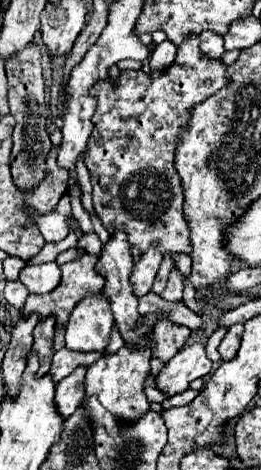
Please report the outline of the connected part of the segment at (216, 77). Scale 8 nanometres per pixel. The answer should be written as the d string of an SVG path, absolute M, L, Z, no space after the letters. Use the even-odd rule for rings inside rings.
M186 36L184 44L177 47L176 58L158 78L146 76L142 70L138 72L120 72L118 88L112 88L112 80L98 82L92 88L92 94L98 98L98 108L92 116L94 130L88 140L88 156L86 166L92 176L94 186L94 210L98 212L104 228L108 232L122 230L128 234L128 242L146 252L150 244L160 242L162 252L186 252L190 254L190 238L188 238L188 222L184 220L184 194L180 176L174 166L176 156L176 140L180 132L184 132L184 122L188 122L190 110L204 102L208 96L216 94L220 88L228 84L228 64L222 60L208 60L202 56L198 46L198 36Z

